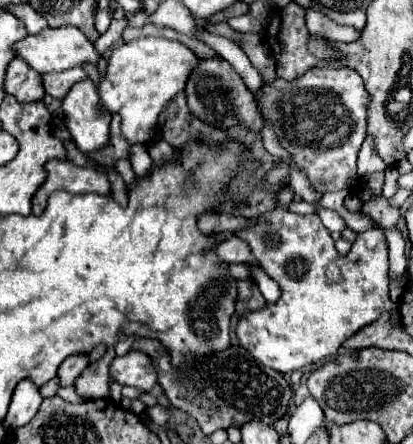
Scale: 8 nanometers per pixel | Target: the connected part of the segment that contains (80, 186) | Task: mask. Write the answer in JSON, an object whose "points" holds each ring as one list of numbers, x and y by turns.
{"points":[[48,160,46,180,32,196,32,214,40,216,44,212,46,200,54,190,66,190,70,194,86,194,86,192,110,192,108,178,96,168,82,168,72,164,70,160]]}

